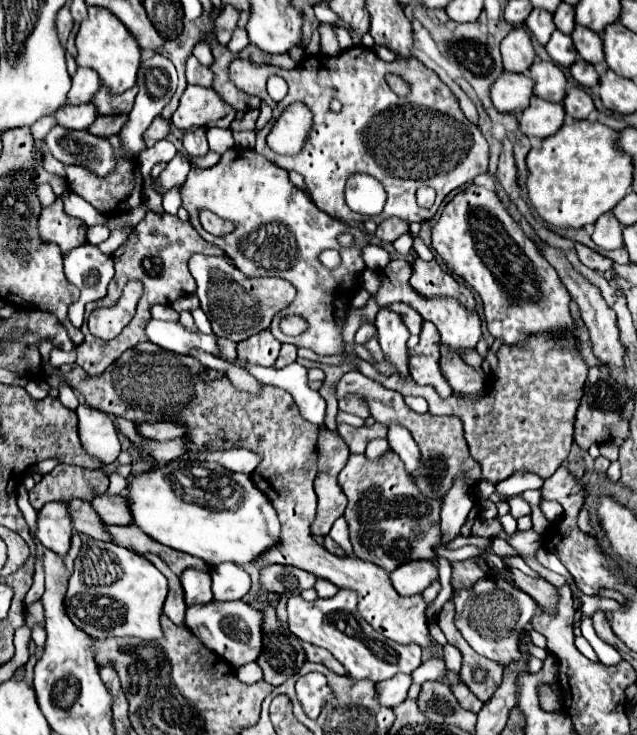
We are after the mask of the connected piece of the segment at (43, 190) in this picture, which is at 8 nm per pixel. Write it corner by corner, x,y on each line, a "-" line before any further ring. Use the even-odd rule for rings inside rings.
41,184
39,188
37,188
37,196
39,196
39,200
41,200
41,204
43,206
49,206
49,204
53,204
55,202
55,192
53,192
53,188
51,188
51,184

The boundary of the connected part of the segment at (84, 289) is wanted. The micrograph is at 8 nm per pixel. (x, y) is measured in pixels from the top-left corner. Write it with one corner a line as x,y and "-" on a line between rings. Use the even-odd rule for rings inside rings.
85,243
65,252
63,264
67,278
80,290
78,301
68,310
71,323
80,328
84,322
85,305
101,300
107,294
107,284
113,278
113,258
103,254
97,246

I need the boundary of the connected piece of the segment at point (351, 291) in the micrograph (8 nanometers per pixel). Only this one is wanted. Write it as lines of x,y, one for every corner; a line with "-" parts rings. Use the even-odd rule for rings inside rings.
231,148
213,168
191,168
181,196
183,208
189,212
191,224
201,234
201,238
221,246
245,276
279,276
295,286
295,300
273,318
269,328
279,342
311,348
319,356
345,352
341,332
345,326
345,314
351,306
351,298
359,290
355,286
359,284
361,272
365,270
361,250
371,240
367,232
363,232
359,226
347,226
341,220
335,220
329,214
321,212
311,200
305,200
305,192
301,188
293,186
288,171
253,150
-
201,210
211,210
221,218
233,220
237,224
235,232
225,238
211,236
199,224
-
341,232
351,232
357,240
357,246
341,248
337,244
337,234
-
325,248
335,248
341,254
343,262
339,268
327,270
319,264
317,256
-
287,314
303,316
309,322
309,328
299,336
285,336
279,330
279,319

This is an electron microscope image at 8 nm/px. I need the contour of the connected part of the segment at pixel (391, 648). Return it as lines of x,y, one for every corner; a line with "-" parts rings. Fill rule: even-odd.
339,590
333,598
317,598
305,602
301,596
287,598
289,628
303,642
329,650
349,672
349,678
369,678
373,682
387,680
399,672
411,674
421,664
421,648
417,644
395,644
381,636
373,626
367,624
357,612
357,598
349,590

